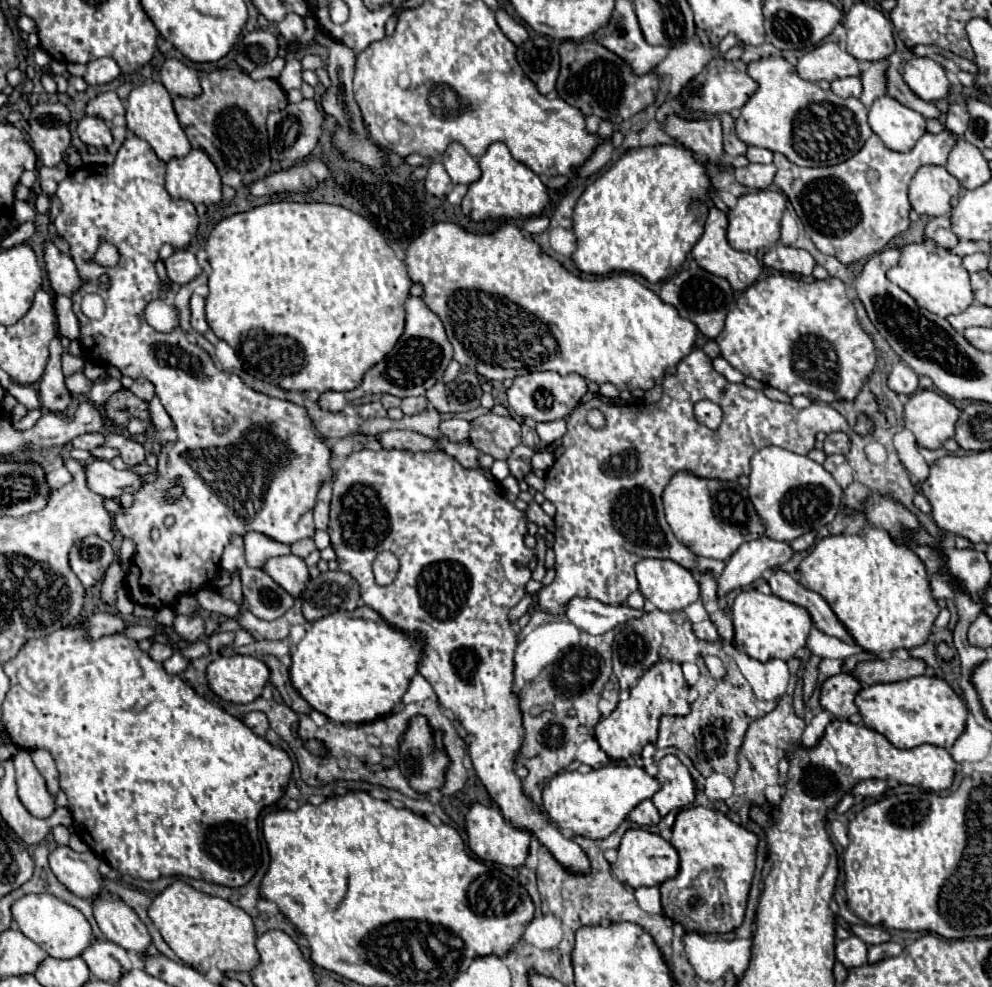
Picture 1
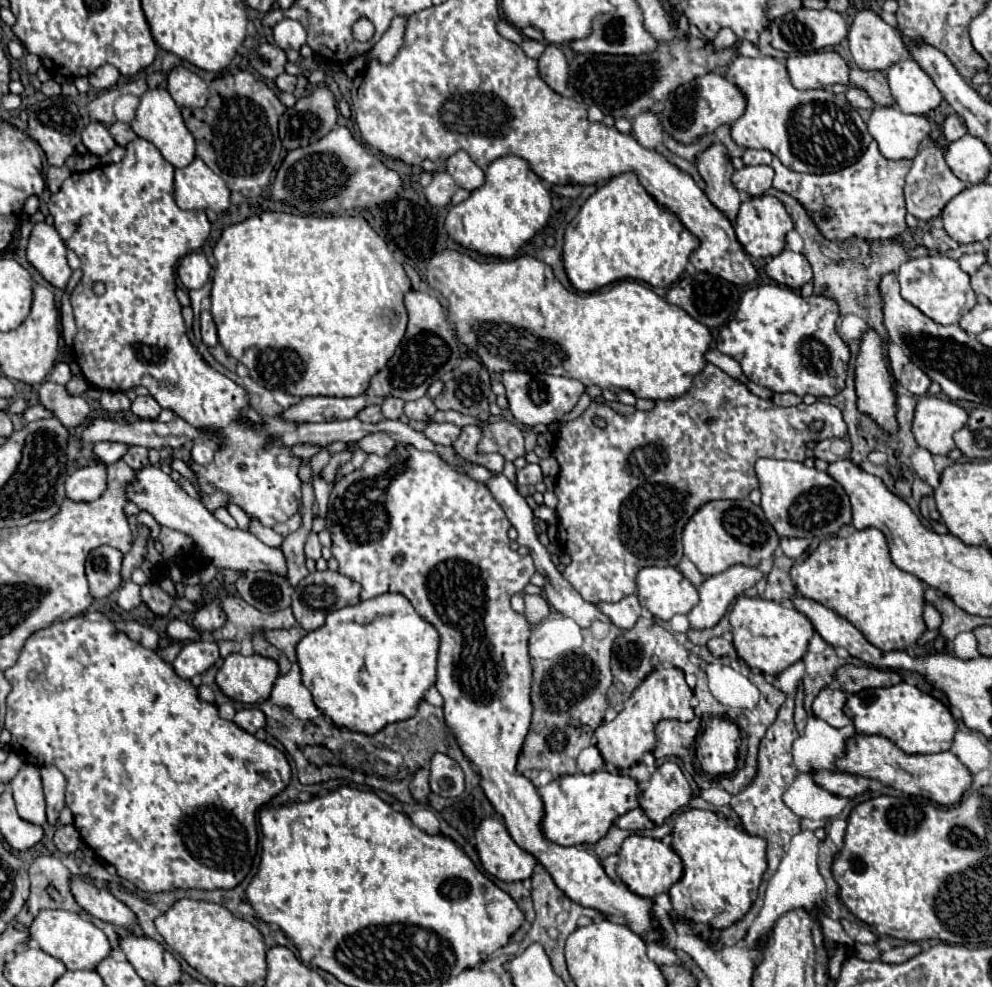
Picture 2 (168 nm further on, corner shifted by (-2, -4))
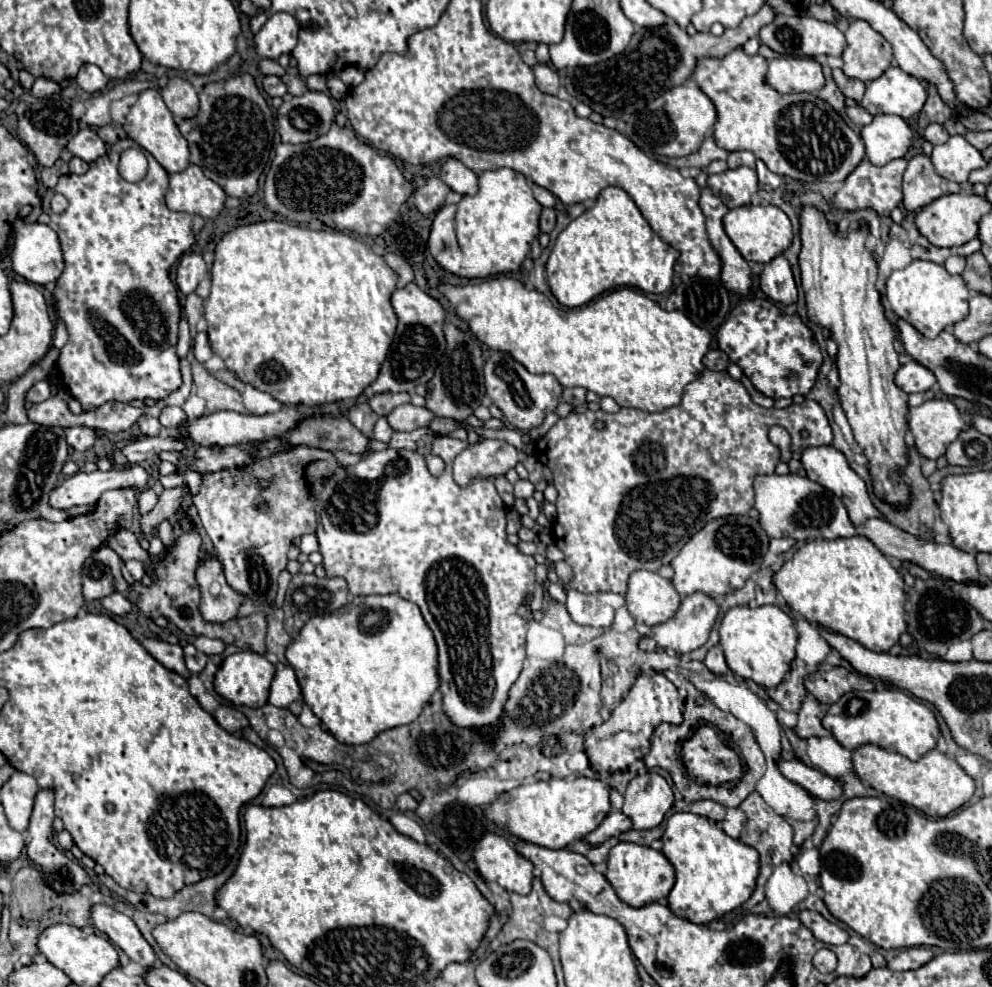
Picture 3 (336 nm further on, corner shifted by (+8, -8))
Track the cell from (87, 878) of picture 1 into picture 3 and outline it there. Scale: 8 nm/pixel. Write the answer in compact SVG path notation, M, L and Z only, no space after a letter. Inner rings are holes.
M96 904L92 908L92 924L96 930L108 934L108 938L144 970L154 968L156 954L152 946L144 940L144 936L138 932L138 926L130 920L130 916L116 912L112 906Z

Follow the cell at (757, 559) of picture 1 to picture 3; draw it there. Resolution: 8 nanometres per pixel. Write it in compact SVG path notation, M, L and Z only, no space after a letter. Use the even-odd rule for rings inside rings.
M702 594L686 596L682 600L678 612L670 620L654 626L648 636L642 636L638 640L638 648L642 652L656 652L656 650L674 650L676 654L692 652L692 650L700 648L702 644L706 644L708 634L710 634L710 630L712 630L712 626L716 622L716 616L718 616L718 604L712 598L702 596Z

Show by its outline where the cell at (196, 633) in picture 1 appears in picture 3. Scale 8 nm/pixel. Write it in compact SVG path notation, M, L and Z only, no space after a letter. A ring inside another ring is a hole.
M214 552L206 554L202 558L202 564L196 572L200 590L202 590L202 602L200 612L204 620L208 622L228 622L236 618L238 604L242 604L244 596L240 592L234 592L230 584L226 584L226 576L222 572L222 562Z

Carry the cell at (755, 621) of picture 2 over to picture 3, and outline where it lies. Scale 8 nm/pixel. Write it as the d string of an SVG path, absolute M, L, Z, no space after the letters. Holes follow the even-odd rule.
M736 606L726 612L720 624L720 646L726 656L728 668L744 680L754 680L758 686L776 688L794 660L796 626L790 616L778 606Z

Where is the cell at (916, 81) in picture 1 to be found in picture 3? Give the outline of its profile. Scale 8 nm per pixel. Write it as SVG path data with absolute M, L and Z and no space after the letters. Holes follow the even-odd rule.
M892 66L880 78L866 84L860 106L872 116L896 114L900 118L912 118L922 110L926 96L926 86L918 78Z

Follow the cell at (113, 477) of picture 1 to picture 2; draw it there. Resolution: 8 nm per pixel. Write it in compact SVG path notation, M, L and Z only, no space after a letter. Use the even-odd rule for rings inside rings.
M144 466L136 472L136 480L130 482L126 488L126 498L134 502L140 510L150 512L160 526L168 526L174 530L180 530L184 534L190 534L194 542L200 546L202 554L216 566L216 568L234 568L234 570L244 570L244 572L276 572L278 576L288 576L286 568L286 558L282 550L270 548L264 542L260 542L254 534L244 532L240 528L230 530L222 522L218 522L200 500L188 496L162 468L158 466Z

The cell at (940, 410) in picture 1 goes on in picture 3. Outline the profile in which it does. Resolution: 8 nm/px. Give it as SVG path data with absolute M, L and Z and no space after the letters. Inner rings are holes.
M934 398L908 412L910 432L924 458L940 458L950 442L958 438L966 422L948 398Z

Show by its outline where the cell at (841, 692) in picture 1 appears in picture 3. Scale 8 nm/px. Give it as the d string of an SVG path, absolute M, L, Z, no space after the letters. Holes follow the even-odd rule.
M808 696L798 712L798 724L794 728L796 736L804 738L804 740L808 740L810 736L818 736L818 738L830 736L830 732L820 724L822 716L824 716L824 712L822 712L818 700L814 700L814 696Z

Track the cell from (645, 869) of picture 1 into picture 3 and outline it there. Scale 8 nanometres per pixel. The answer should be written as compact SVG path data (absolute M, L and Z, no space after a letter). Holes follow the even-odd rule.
M620 842L610 850L606 880L612 884L612 888L616 890L622 902L626 902L632 908L642 908L670 894L674 886L674 868L662 852L652 850L650 846L640 846L634 842Z

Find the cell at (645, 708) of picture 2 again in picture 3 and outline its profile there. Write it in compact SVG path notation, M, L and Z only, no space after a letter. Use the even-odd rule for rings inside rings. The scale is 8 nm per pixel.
M660 672L640 674L630 688L628 696L620 702L620 706L612 712L612 716L602 724L586 732L584 748L590 760L592 770L600 772L620 772L626 770L634 760L644 758L650 748L650 736L654 728L662 722L682 724L684 702L676 690L676 686Z

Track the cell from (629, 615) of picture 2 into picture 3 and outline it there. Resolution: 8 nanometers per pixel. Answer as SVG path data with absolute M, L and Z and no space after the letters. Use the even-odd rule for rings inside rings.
M566 590L566 610L572 620L582 626L610 626L620 606L624 606L624 598L614 592L584 594L580 590Z

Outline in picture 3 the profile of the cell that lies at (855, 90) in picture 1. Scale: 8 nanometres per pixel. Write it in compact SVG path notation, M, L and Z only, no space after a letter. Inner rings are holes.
M854 106L854 108L846 108L846 114L848 114L848 118L854 122L854 124L858 124L858 126L866 126L866 124L870 124L872 122L872 116L862 108L862 106Z

